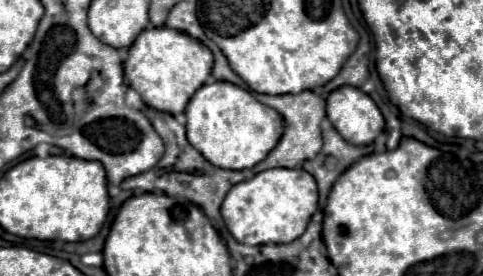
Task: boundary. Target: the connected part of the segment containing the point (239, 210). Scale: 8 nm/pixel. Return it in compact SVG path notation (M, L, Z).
M269 169L249 181L237 183L221 205L221 215L231 235L243 245L291 243L317 211L317 183L305 169Z

